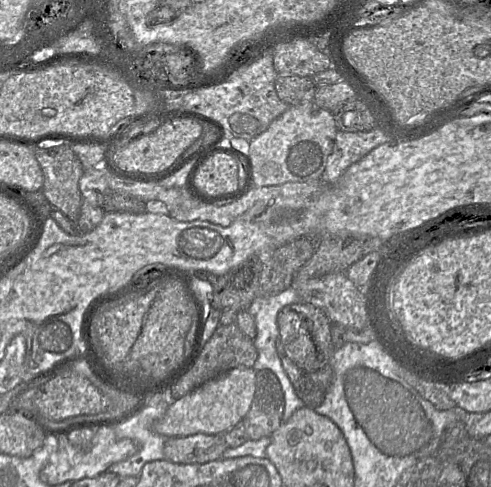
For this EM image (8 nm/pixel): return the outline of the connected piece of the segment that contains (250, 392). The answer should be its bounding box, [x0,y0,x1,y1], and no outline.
[152,367,256,439]

